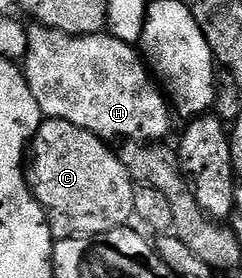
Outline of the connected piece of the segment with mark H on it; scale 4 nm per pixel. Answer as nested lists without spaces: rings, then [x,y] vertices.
[[[38,23],[32,27],[28,29],[29,45],[23,57],[23,71],[27,86],[31,86],[31,94],[35,94],[35,102],[39,102],[42,117],[71,122],[71,126],[79,126],[106,142],[161,142],[166,139],[165,135],[173,128],[174,113],[149,65],[134,45],[112,34],[68,36]]]

